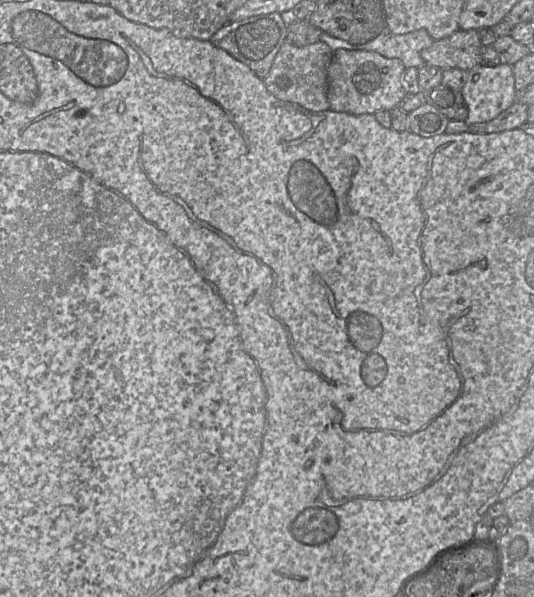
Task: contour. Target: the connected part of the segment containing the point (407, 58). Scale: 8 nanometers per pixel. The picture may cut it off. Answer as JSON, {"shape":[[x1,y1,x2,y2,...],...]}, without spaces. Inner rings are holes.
{"shape":[[386,26,376,38,366,43,352,44,323,31,320,41,329,45,333,51,338,49,374,51,386,58,400,59,405,68,419,68,425,64,421,51,430,47,435,40,425,29,396,35]]}

